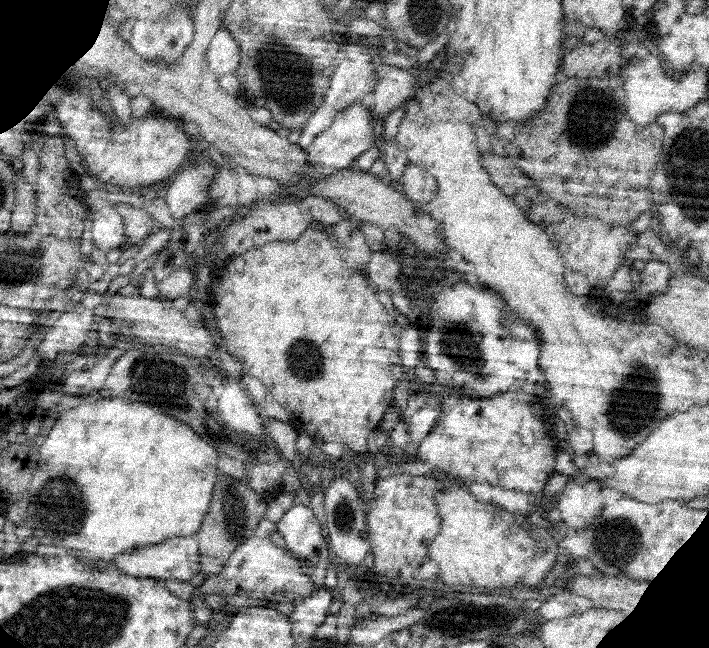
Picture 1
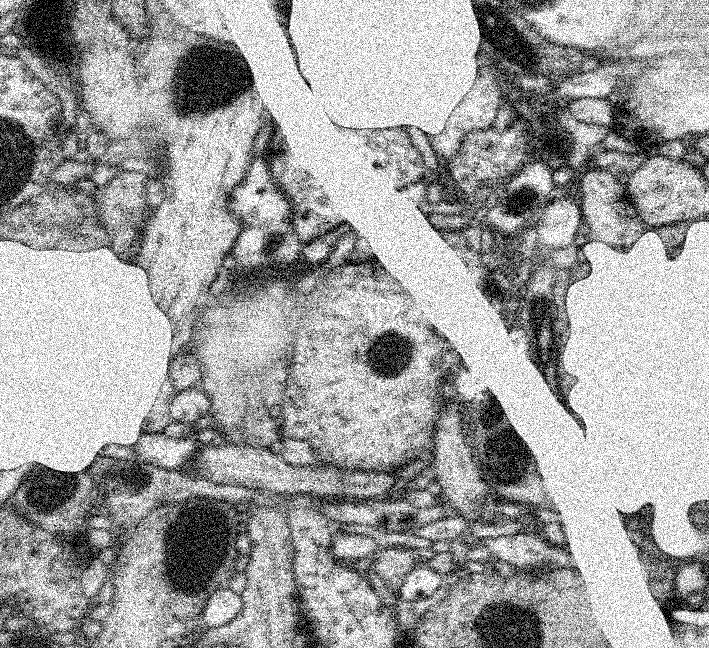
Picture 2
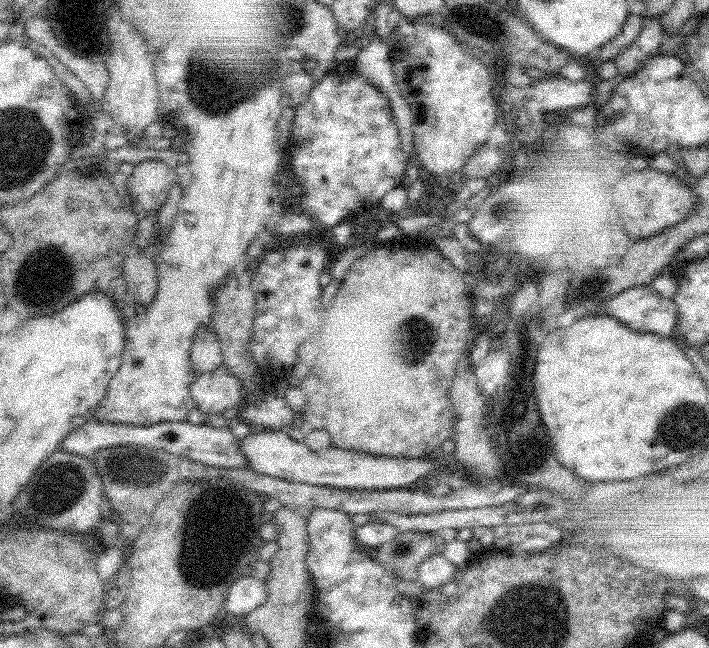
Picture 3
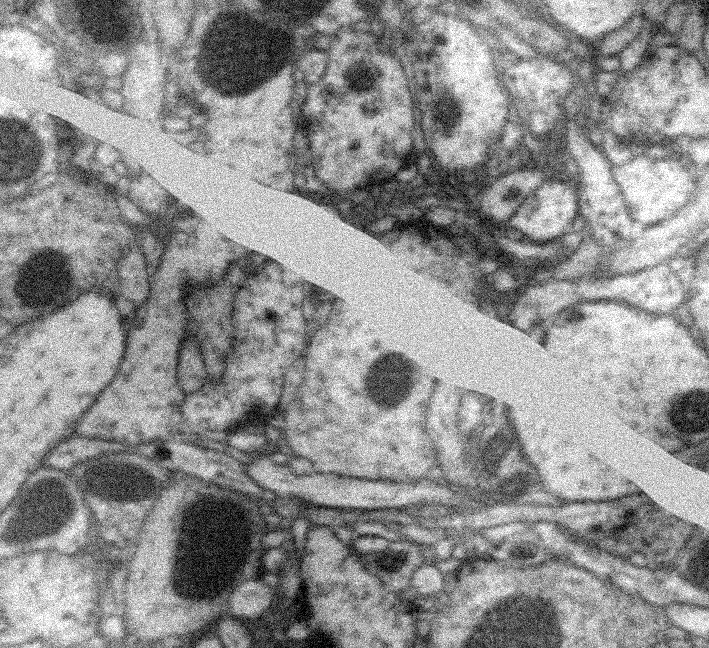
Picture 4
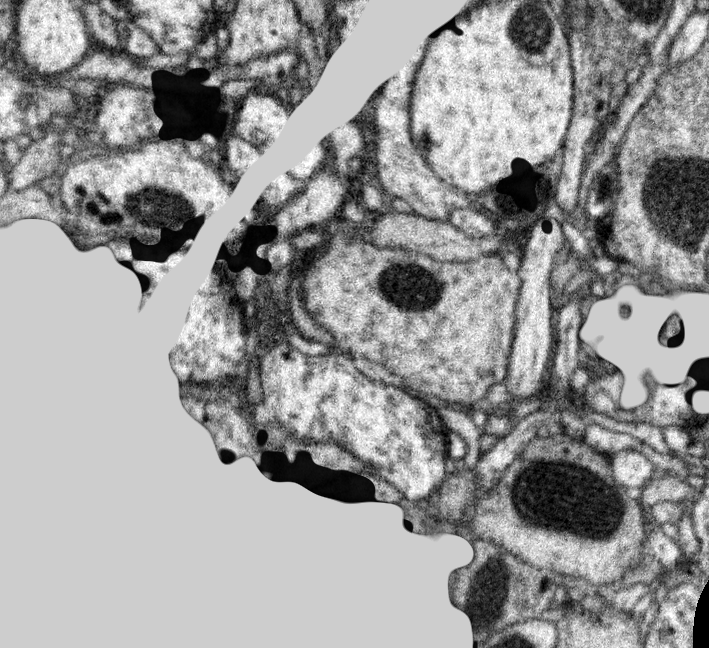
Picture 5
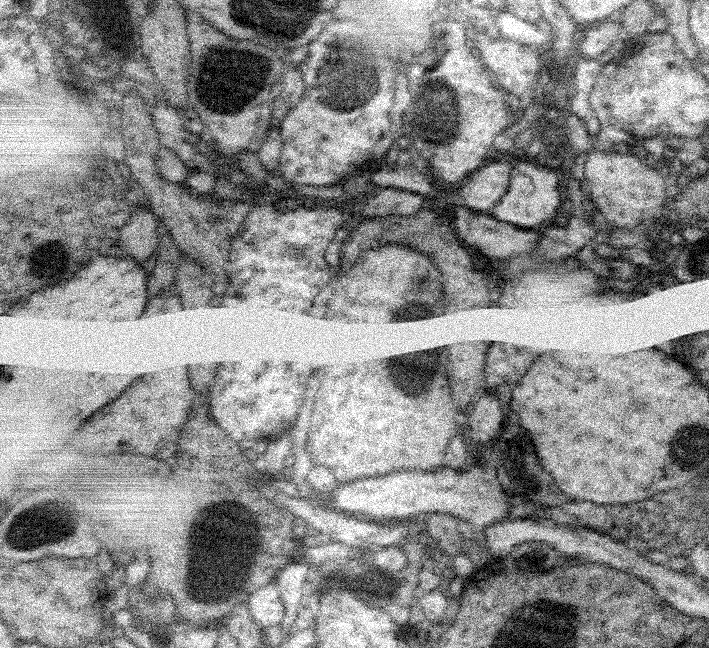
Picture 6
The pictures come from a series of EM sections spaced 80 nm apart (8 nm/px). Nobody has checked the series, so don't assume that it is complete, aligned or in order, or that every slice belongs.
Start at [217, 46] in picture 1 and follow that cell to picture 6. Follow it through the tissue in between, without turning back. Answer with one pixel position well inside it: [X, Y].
[268, 605]

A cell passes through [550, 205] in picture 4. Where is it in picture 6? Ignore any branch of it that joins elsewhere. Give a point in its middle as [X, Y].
[533, 197]

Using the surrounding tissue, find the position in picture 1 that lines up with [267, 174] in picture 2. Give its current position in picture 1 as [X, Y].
[521, 384]

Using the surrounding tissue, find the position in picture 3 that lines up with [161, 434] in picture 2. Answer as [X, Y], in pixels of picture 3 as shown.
[178, 424]

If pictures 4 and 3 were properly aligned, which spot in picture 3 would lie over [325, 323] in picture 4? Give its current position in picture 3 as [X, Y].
[346, 289]

